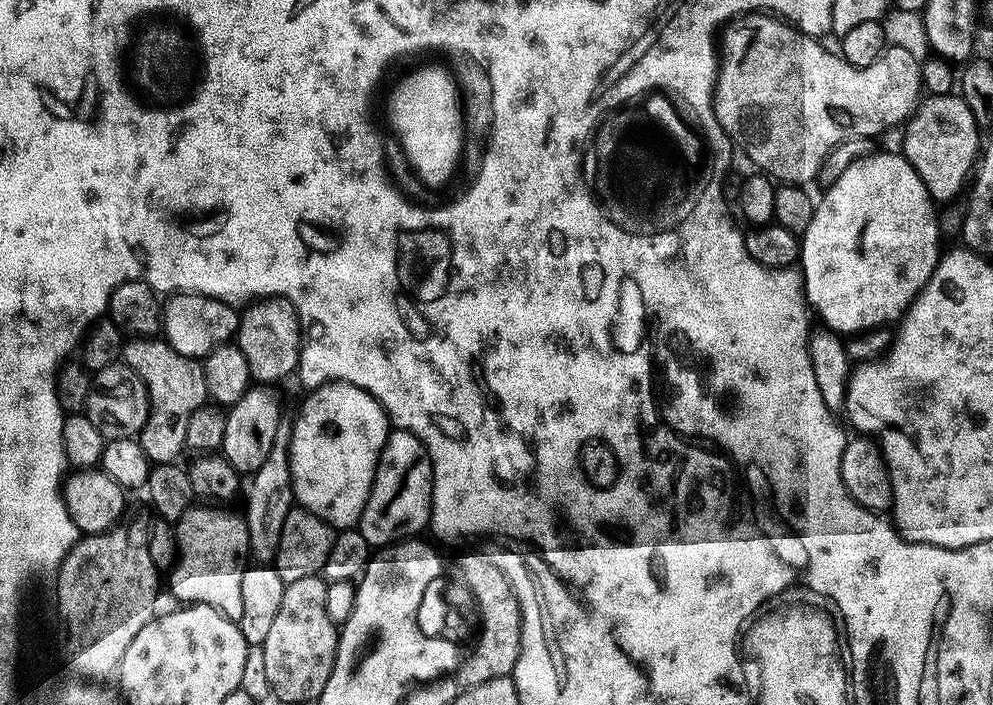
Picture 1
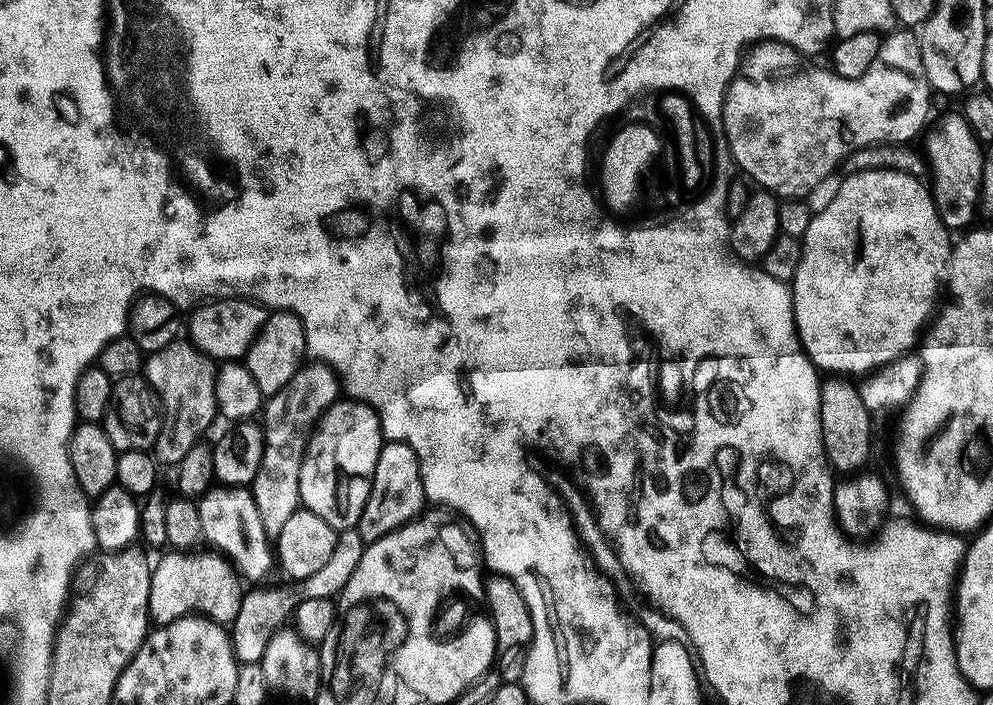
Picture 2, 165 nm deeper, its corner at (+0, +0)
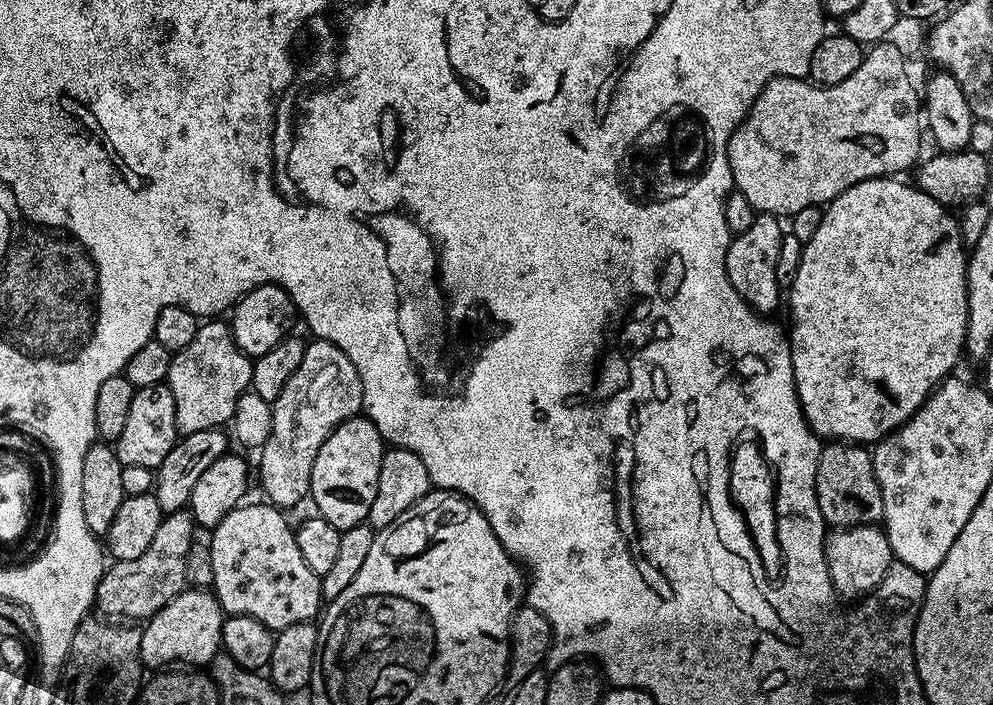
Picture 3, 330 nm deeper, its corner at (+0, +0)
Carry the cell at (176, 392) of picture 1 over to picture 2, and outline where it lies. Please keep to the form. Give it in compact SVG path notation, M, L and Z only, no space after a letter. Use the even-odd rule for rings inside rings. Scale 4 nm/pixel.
M178 338L170 342L170 346L162 346L162 350L151 353L145 359L142 375L159 396L162 409L160 433L154 449L155 459L161 465L180 464L195 444L201 443L203 436L200 435L211 426L212 419L217 419L214 398L217 367L217 361L194 347L187 338Z

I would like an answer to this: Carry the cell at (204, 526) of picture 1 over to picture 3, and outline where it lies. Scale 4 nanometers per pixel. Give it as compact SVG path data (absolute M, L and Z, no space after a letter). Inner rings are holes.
M189 587L187 590L179 592L166 606L162 606L162 610L158 610L158 614L154 614L143 625L140 634L141 661L143 661L147 667L149 664L150 667L156 668L152 670L160 670L165 666L175 665L172 664L175 660L181 660L181 662L184 663L181 665L184 666L211 665L212 659L217 656L222 648L220 635L224 629L225 619L226 613L211 591Z

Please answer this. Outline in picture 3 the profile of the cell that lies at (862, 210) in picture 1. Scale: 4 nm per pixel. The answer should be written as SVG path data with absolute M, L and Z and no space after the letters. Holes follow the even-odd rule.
M877 178L871 180L860 181L850 186L846 191L838 194L831 200L831 203L824 208L824 217L818 226L818 230L814 230L814 238L803 241L804 253L802 254L802 262L798 266L798 274L794 278L790 291L787 293L786 300L792 303L792 332L790 328L790 343L792 345L792 374L796 383L796 393L800 399L800 405L804 411L804 416L808 420L809 426L817 436L827 438L832 442L855 442L865 446L875 445L877 440L883 440L889 436L895 428L899 428L901 424L909 420L921 406L924 405L924 399L937 388L947 376L953 375L957 371L956 363L960 360L960 355L965 355L966 349L966 330L968 329L968 256L966 255L966 245L964 239L960 236L960 225L955 215L951 216L949 209L943 204L939 204L934 198L930 198L930 194L926 194L922 189L913 186L911 183L903 184L900 178Z

